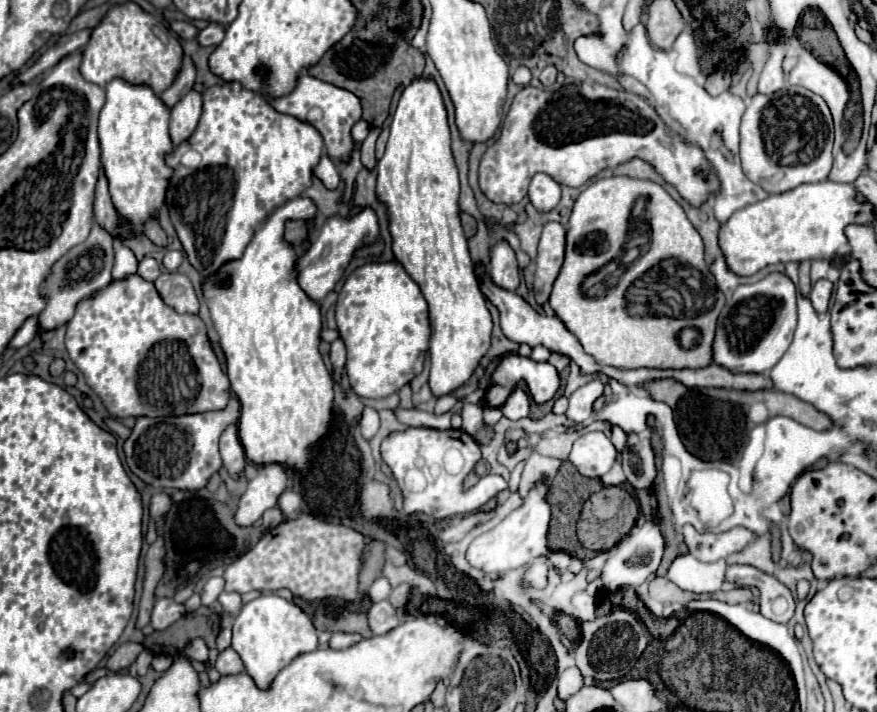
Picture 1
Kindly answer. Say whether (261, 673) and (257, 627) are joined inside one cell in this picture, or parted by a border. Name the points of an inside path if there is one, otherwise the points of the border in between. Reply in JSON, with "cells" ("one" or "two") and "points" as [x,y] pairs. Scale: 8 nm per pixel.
{"cells":"one","points":[[265,650]]}

